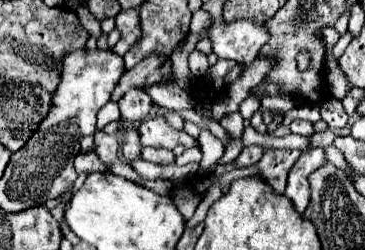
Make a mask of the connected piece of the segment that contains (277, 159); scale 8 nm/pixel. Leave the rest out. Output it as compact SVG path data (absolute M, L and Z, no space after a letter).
M267 149L259 163L255 163L253 167L245 167L245 169L233 169L231 173L219 177L219 183L223 191L227 191L233 179L261 173L271 183L275 193L283 193L287 187L287 175L301 153L303 153L301 149Z

